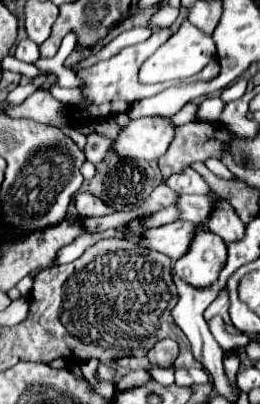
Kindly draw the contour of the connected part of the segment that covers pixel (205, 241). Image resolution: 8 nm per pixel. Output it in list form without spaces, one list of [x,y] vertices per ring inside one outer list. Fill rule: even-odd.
[[[198,233],[194,243],[182,259],[174,263],[174,273],[180,281],[192,287],[210,287],[218,281],[220,271],[226,265],[226,245],[214,233]]]

